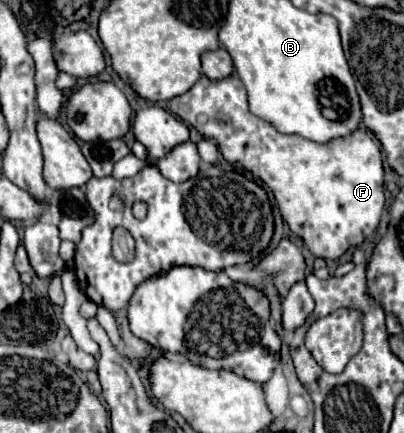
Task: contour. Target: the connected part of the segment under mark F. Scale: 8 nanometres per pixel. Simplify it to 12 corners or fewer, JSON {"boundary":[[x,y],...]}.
{"boundary":[[236,73],[170,111],[274,193],[312,255],[338,259],[386,207],[380,145],[280,135]]}

